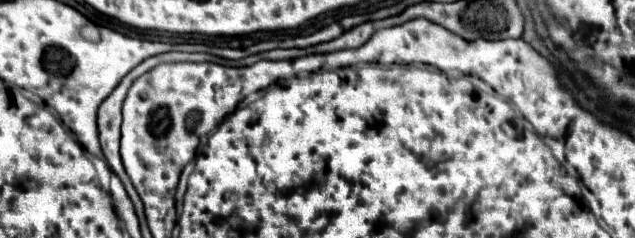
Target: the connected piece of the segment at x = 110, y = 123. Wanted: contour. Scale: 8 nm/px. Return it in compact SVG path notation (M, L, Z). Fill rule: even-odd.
M170 51L170 53L160 53L160 55L154 55L154 57L148 57L146 61L142 61L140 65L136 65L120 83L118 83L118 87L102 101L102 105L100 105L100 109L98 109L98 131L100 131L100 145L102 145L102 153L104 153L104 157L106 157L106 161L108 161L108 165L112 167L112 171L120 177L120 181L122 181L122 185L126 187L126 193L128 193L128 197L134 201L134 205L142 205L142 201L140 201L140 197L138 197L138 193L136 193L136 189L132 187L132 183L130 183L130 179L128 179L128 175L126 175L126 171L124 171L124 165L122 165L122 161L120 161L120 153L118 153L118 145L120 145L120 123L122 123L122 101L124 101L124 97L126 97L126 93L128 93L128 89L130 89L130 85L134 83L134 79L138 79L142 73L146 73L146 71L150 71L152 67L156 67L158 63L168 63L168 61L212 61L212 63L220 63L220 65L234 65L234 67L244 67L244 65L252 65L252 63L256 63L256 59L254 59L254 55L250 55L250 57L244 57L244 59L236 59L236 61L230 61L230 59L222 59L222 57L216 57L216 55L208 55L208 53L180 53L180 51Z

